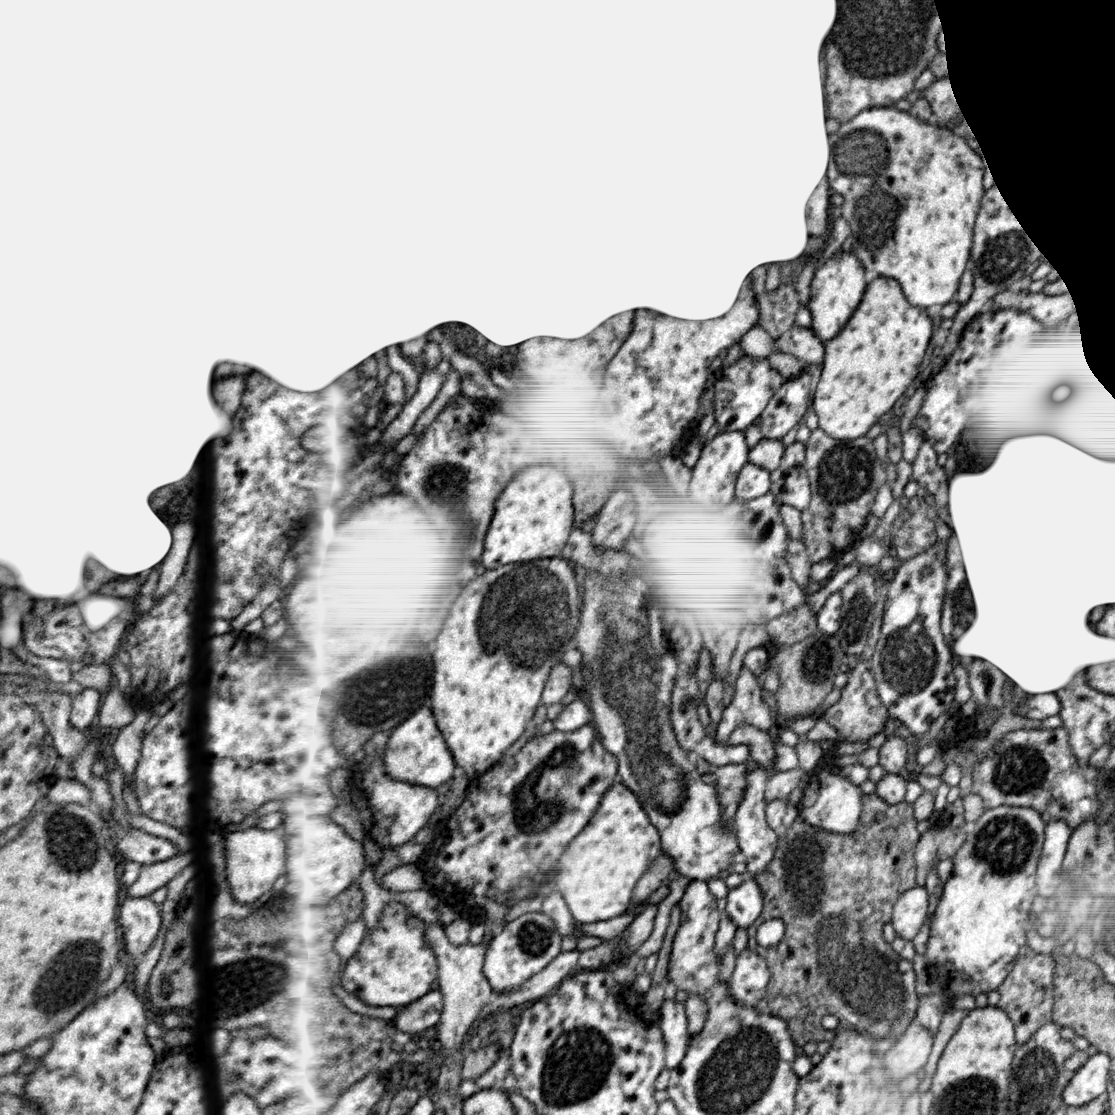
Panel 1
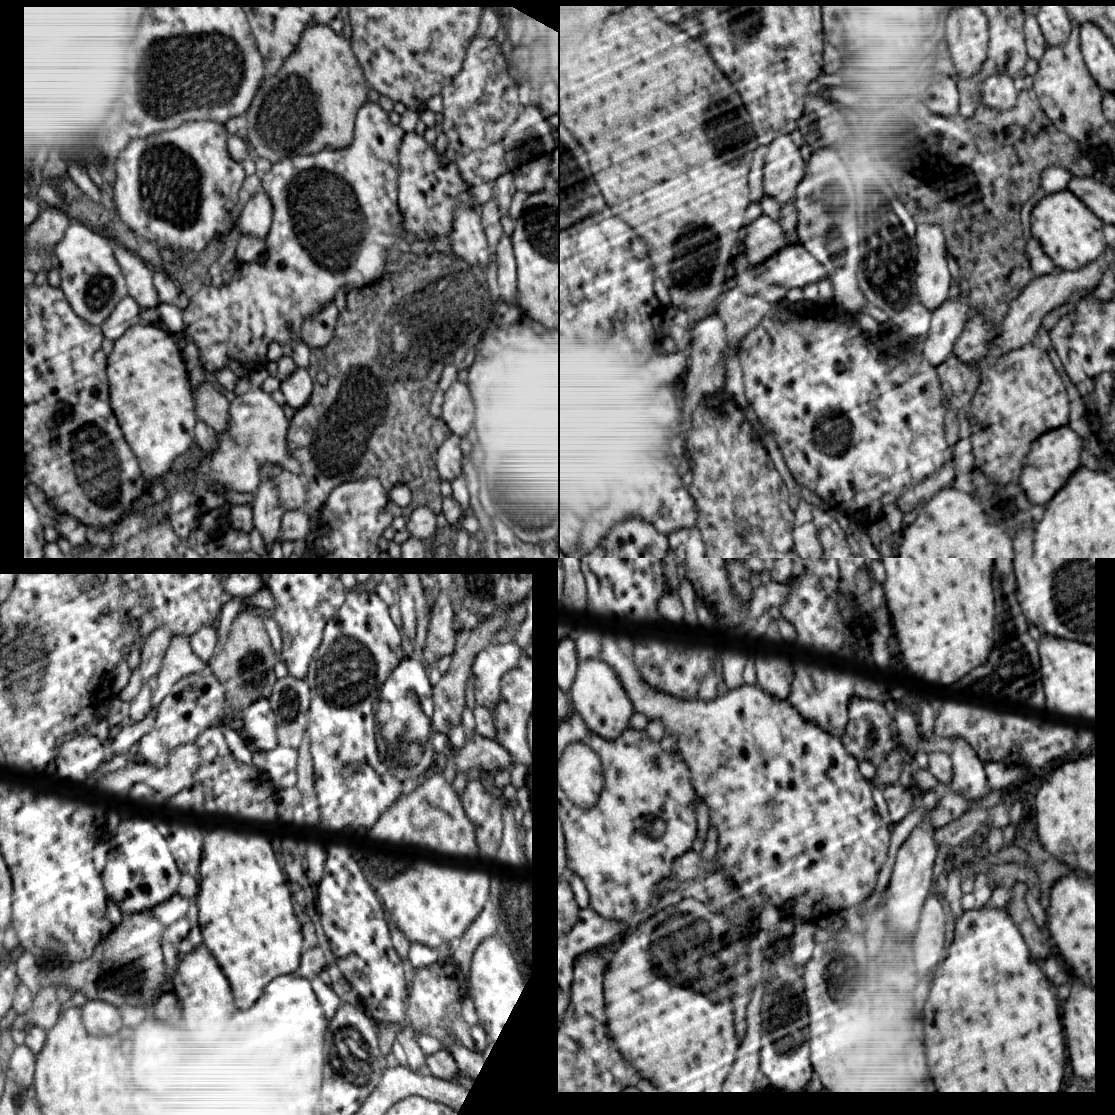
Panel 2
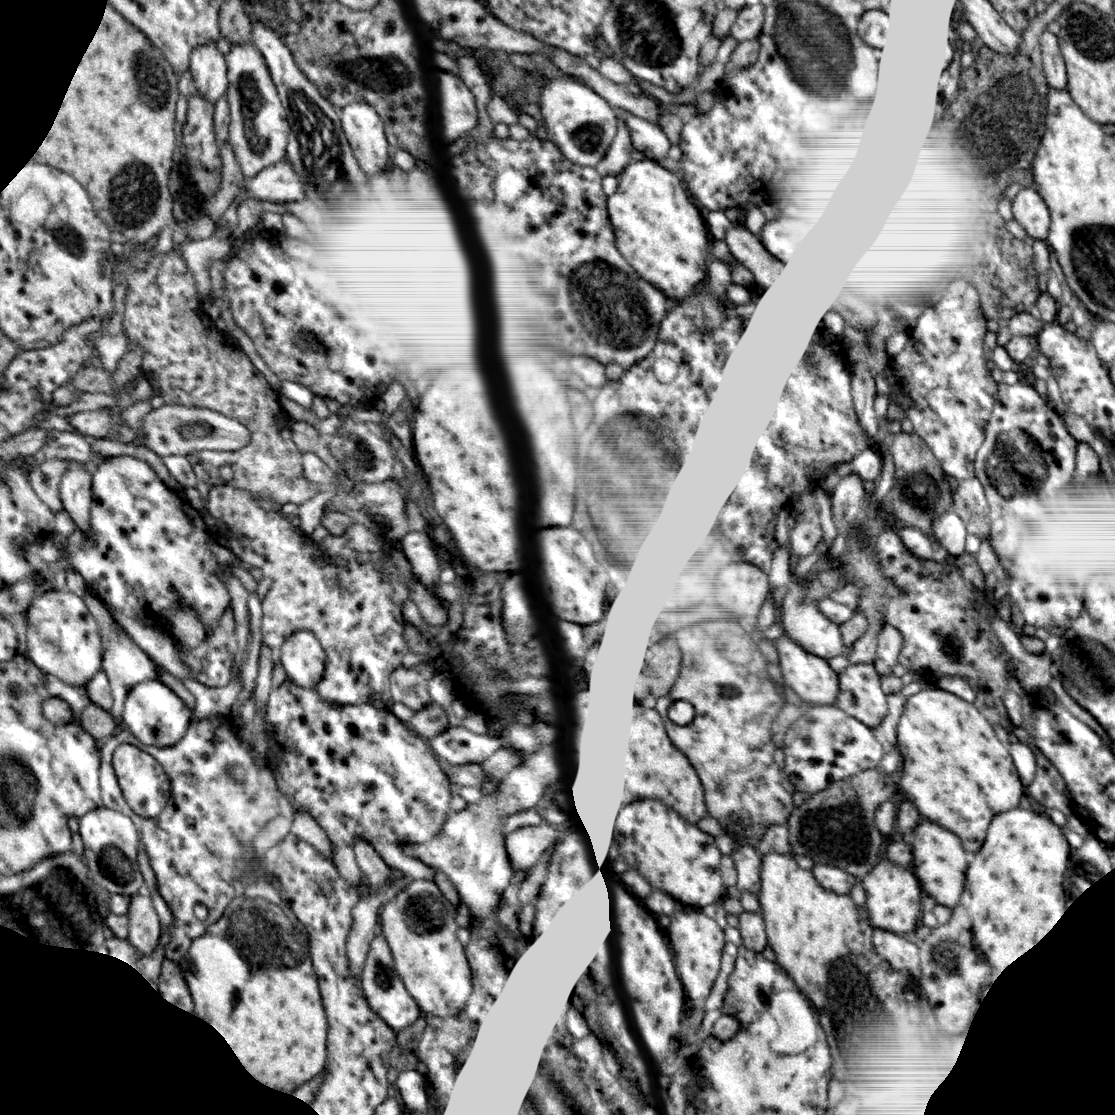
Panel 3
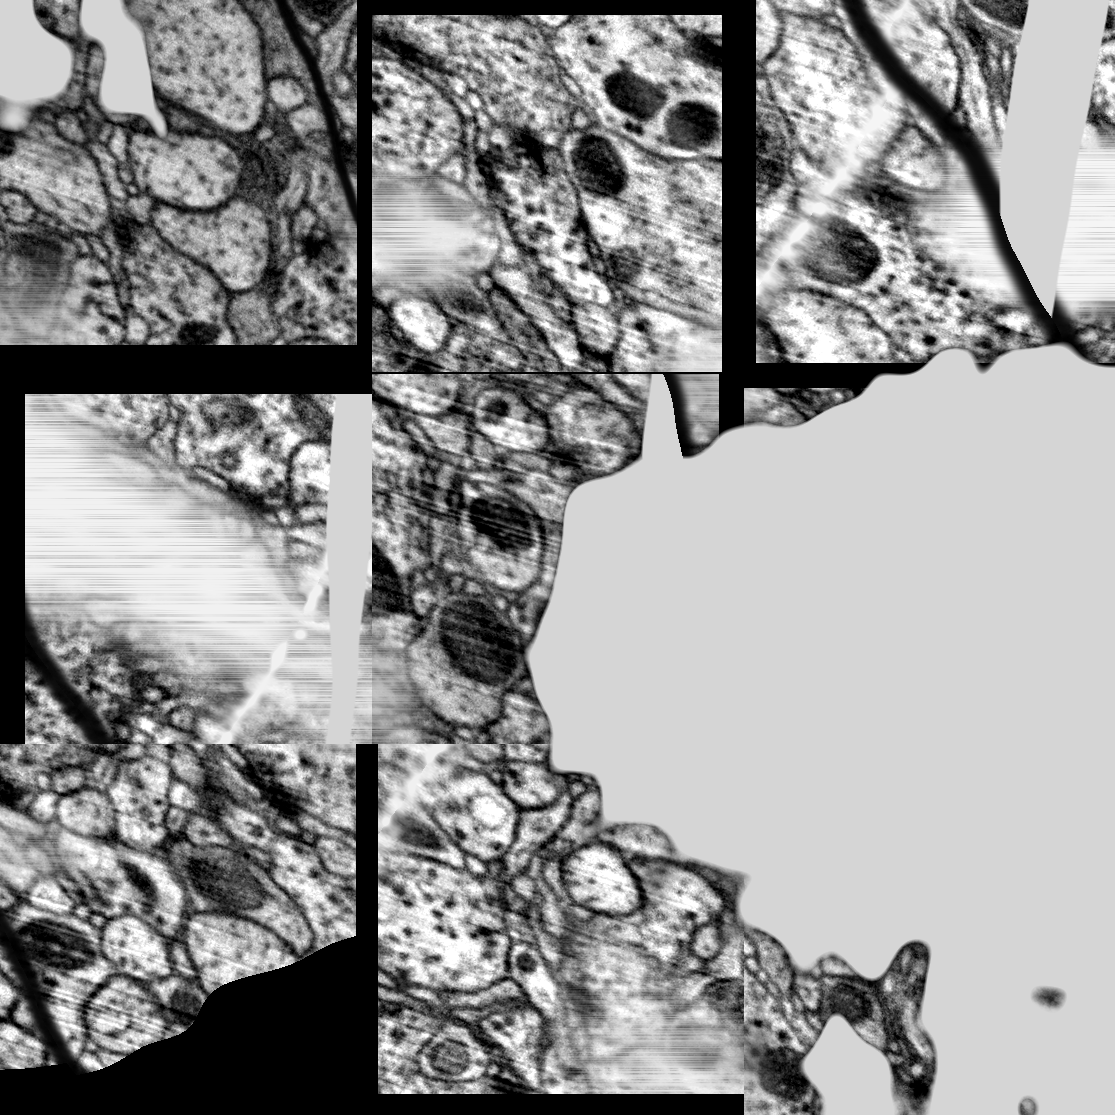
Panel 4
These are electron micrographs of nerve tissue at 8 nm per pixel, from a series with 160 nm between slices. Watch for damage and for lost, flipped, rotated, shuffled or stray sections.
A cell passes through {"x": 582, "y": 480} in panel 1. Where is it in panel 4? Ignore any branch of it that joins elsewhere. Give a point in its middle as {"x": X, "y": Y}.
{"x": 251, "y": 314}

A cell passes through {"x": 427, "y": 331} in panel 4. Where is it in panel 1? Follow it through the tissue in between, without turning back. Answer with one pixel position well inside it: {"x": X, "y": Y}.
{"x": 254, "y": 853}

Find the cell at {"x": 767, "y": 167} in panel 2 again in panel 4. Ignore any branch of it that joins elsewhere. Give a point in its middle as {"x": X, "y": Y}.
{"x": 597, "y": 329}

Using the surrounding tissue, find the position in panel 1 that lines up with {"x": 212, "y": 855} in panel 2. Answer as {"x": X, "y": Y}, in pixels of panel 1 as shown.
{"x": 823, "y": 402}

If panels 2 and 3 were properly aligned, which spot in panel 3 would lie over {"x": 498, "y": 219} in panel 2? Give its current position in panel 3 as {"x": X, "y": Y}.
{"x": 1039, "y": 25}

